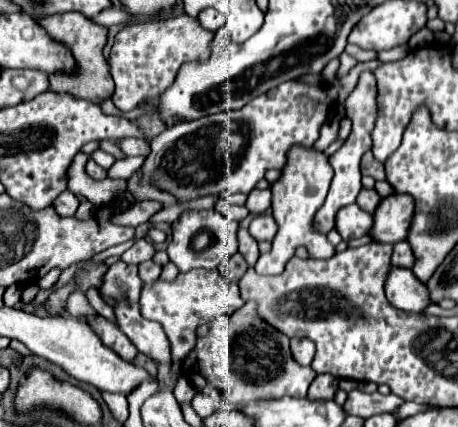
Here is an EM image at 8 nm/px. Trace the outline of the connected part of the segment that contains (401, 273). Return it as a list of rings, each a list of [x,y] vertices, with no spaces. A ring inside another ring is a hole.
[[[391,267],[385,283],[387,299],[409,313],[421,313],[429,305],[427,287],[415,279],[415,275],[409,269]]]

